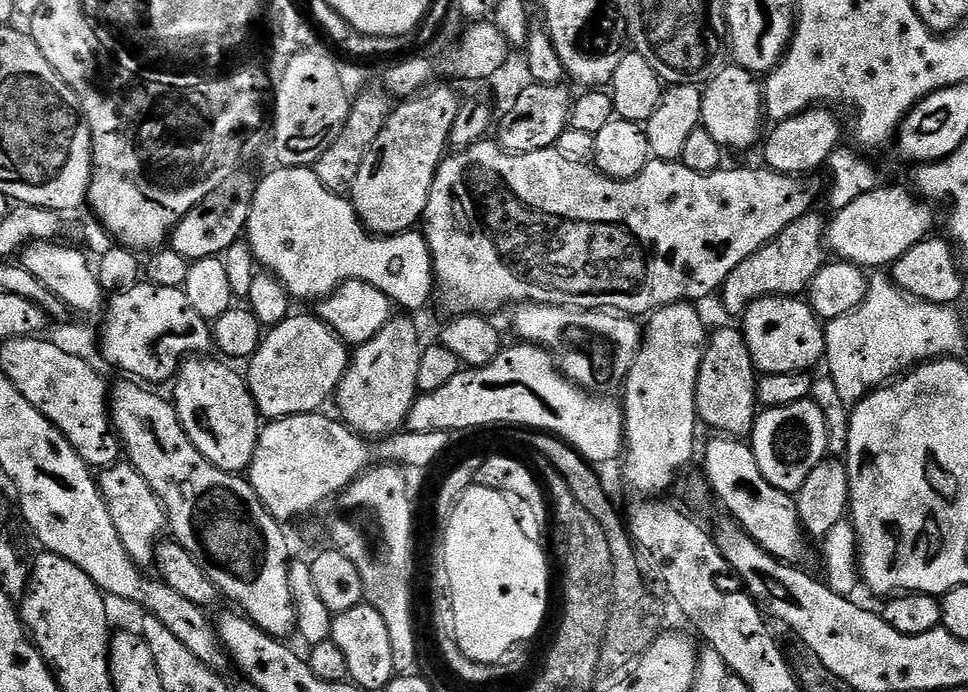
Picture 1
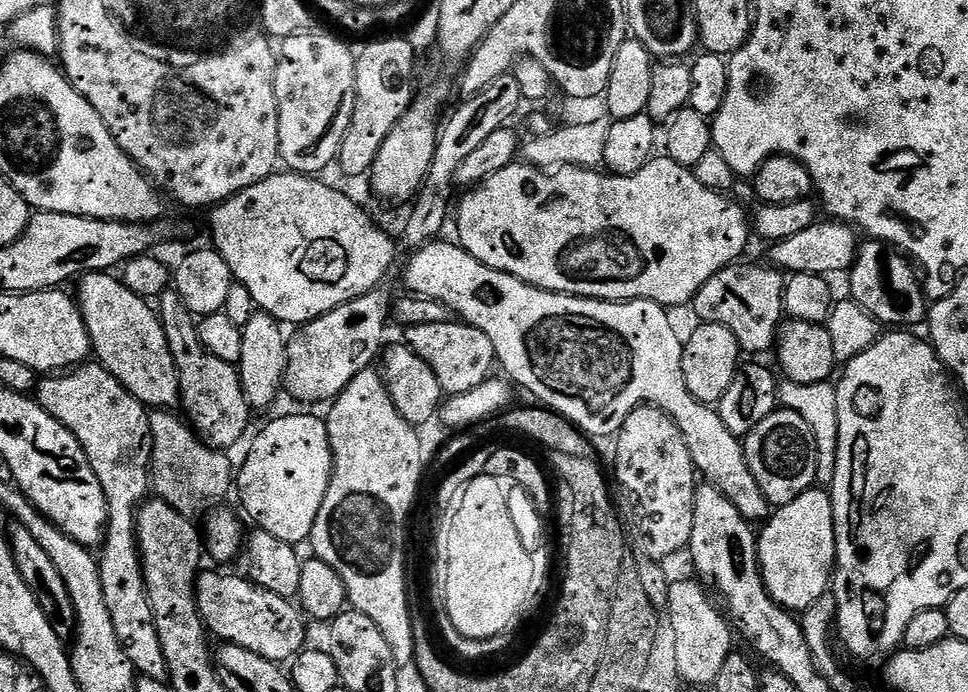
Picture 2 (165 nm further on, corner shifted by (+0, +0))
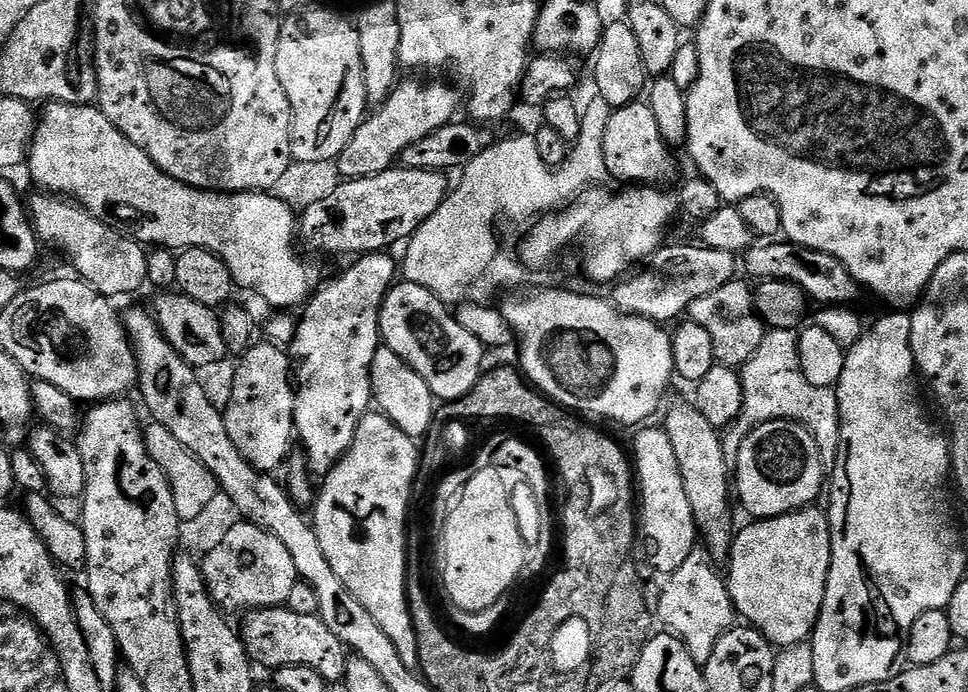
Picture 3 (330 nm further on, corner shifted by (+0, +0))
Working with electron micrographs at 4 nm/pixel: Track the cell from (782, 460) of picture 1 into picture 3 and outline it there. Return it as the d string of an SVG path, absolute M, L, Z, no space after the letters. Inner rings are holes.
M771 420L752 429L740 443L740 452L734 458L734 492L739 507L741 504L752 515L749 517L769 520L782 514L799 512L801 508L815 505L825 488L824 459L820 457L816 439L803 424L790 420Z

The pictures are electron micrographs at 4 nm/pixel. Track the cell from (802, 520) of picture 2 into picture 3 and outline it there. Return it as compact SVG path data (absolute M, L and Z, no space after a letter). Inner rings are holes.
M809 506L799 512L782 514L769 520L748 522L744 529L732 538L732 551L726 561L728 593L737 613L744 616L749 625L767 638L777 649L794 647L805 643L816 629L816 620L822 610L826 594L826 582L832 561L832 535L828 514L823 507Z

